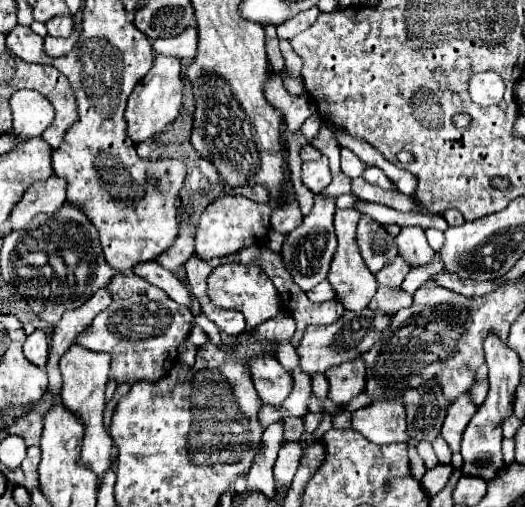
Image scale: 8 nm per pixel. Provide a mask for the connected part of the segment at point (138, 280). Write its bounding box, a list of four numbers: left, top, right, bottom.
[76,273,192,385]

